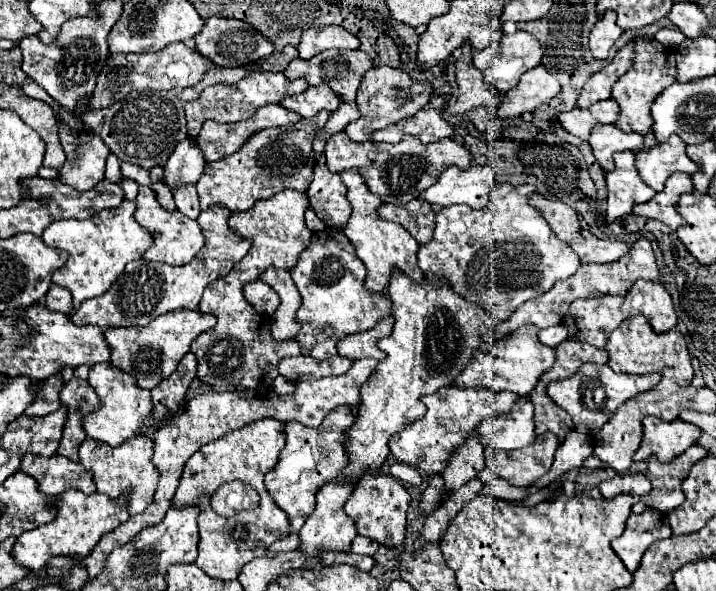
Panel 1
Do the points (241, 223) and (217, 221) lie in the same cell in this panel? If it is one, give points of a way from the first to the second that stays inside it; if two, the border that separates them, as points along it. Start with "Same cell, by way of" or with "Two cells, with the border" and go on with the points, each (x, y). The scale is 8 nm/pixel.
Two cells, with the border (223, 277), (232, 270), (236, 262), (239, 262), (246, 256), (251, 246), (249, 240), (238, 236), (228, 224), (228, 220), (233, 213)

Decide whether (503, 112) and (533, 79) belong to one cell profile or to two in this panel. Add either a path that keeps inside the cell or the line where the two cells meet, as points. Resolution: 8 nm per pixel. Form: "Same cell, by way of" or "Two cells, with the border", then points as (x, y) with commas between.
Same cell, by way of (518, 95)

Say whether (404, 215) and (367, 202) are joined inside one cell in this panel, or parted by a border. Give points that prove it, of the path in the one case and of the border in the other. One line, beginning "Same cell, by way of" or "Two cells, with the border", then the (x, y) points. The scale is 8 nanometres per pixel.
Two cells, with the border (383, 203), (377, 209), (379, 217), (403, 226), (419, 245)

